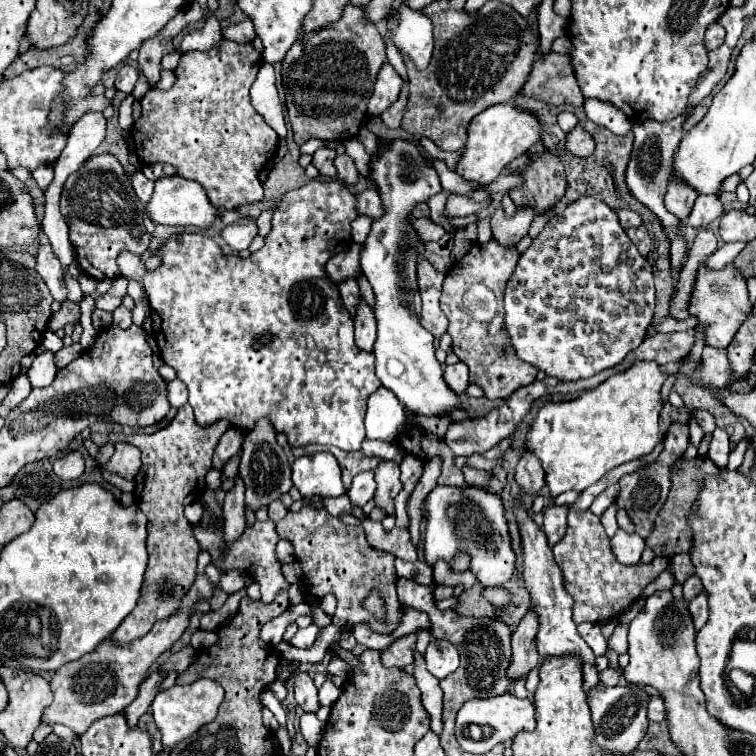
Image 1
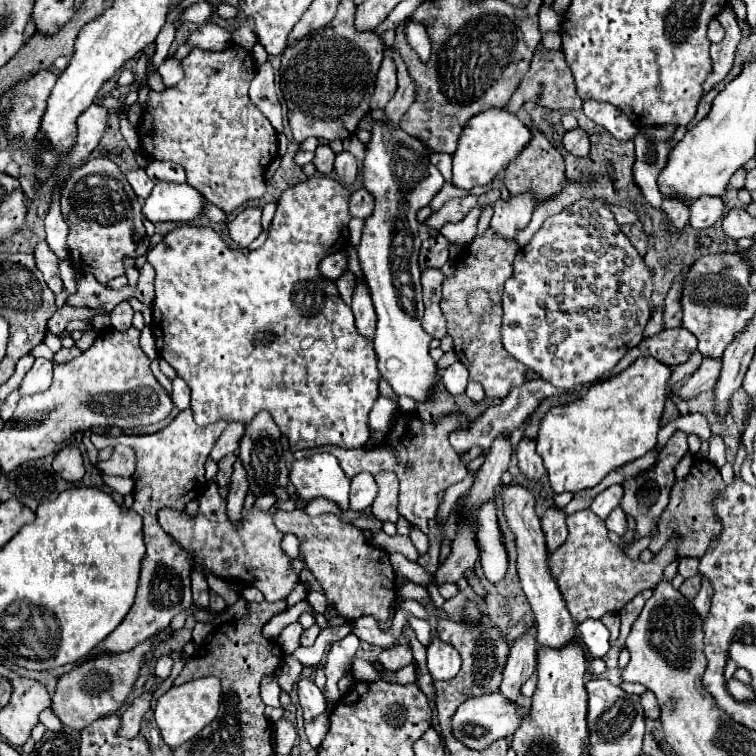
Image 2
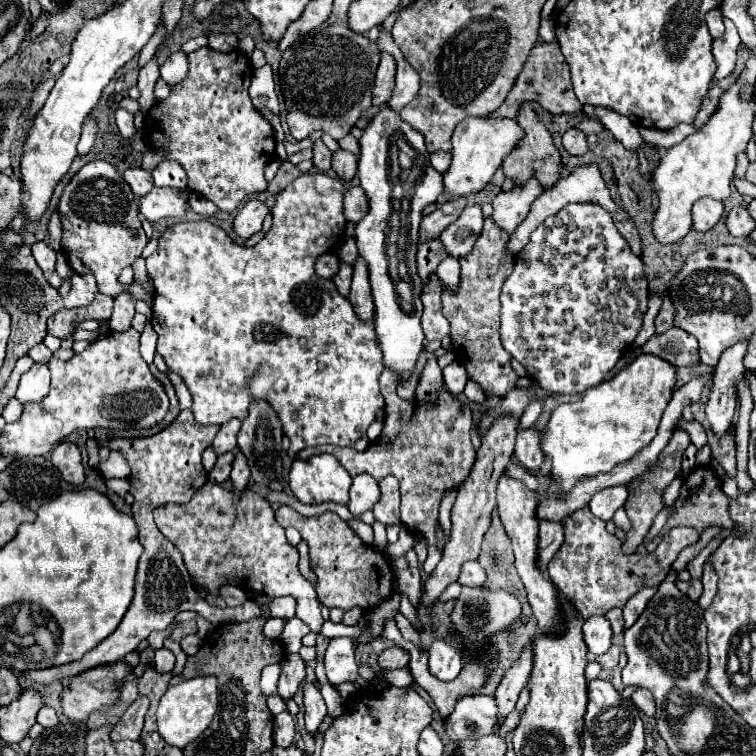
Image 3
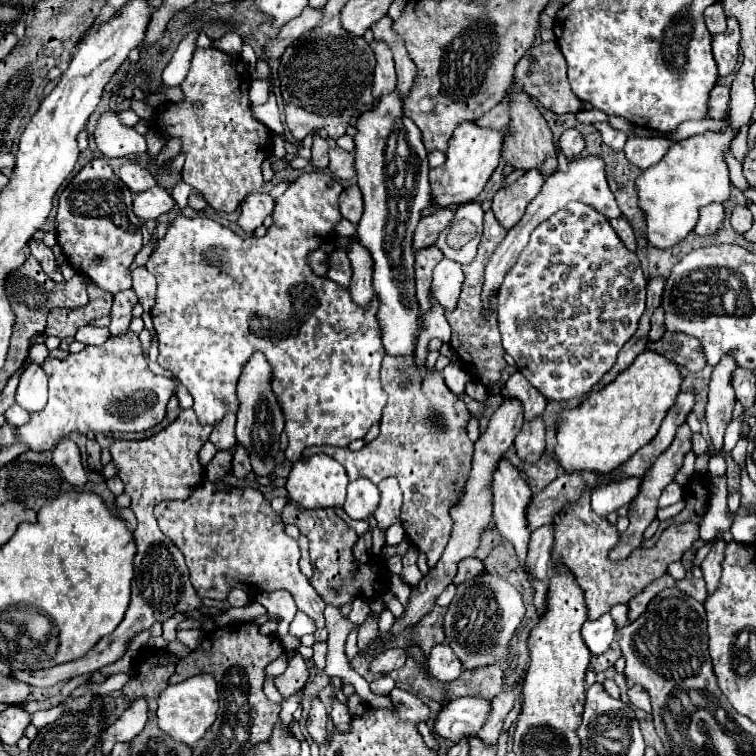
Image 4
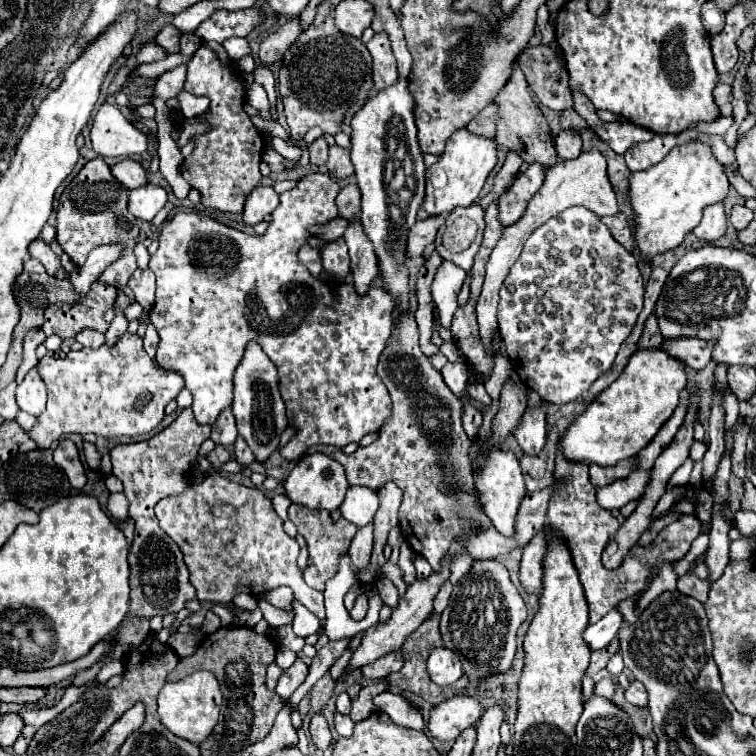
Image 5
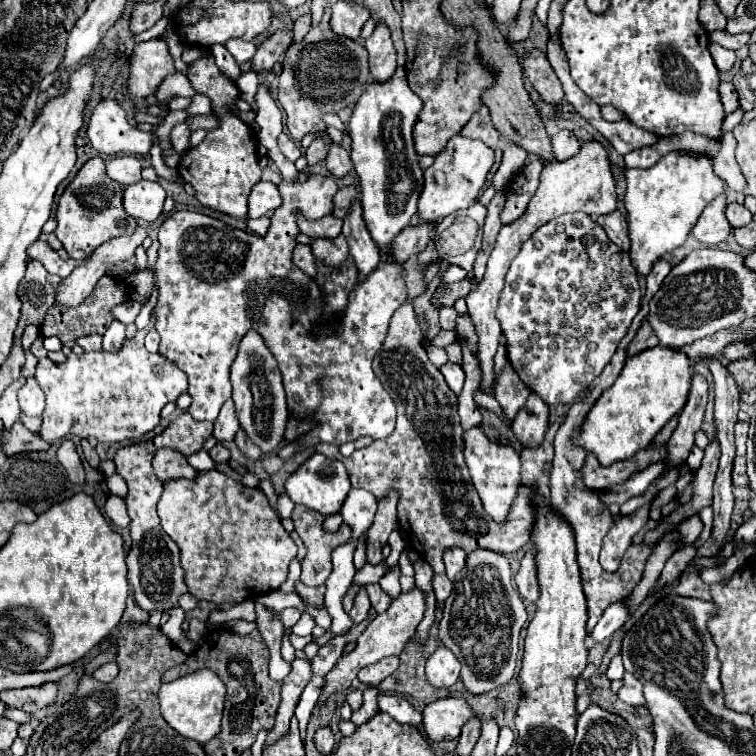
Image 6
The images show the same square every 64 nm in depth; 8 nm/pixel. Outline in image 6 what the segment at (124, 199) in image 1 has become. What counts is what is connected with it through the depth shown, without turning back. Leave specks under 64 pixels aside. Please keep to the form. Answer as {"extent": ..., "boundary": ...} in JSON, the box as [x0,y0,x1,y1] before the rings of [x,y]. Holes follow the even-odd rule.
{"extent":[56,156,136,260],"boundary":[[[100,156],[90,158],[78,170],[76,178],[68,184],[58,200],[56,220],[56,236],[60,238],[68,256],[76,260],[92,254],[100,244],[108,242],[110,238],[132,234],[136,230],[136,220],[132,216],[126,216],[122,208],[122,186],[106,176],[104,160]]]}

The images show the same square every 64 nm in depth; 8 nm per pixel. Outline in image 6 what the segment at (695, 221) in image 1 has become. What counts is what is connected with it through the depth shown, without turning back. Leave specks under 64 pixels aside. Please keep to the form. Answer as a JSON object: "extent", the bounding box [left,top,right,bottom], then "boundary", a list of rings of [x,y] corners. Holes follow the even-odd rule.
{"extent":[692,190,732,246],"boundary":[[[726,190],[720,196],[716,196],[716,200],[712,200],[704,208],[702,216],[698,218],[698,224],[694,226],[692,234],[700,242],[716,246],[716,244],[724,242],[730,236],[732,226],[730,226],[730,222],[724,216],[724,206],[726,206]]]}

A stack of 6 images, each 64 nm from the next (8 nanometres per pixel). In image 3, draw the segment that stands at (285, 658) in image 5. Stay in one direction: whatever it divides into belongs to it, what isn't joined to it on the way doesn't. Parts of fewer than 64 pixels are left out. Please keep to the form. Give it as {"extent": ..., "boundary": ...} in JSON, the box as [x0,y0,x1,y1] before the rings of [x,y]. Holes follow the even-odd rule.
{"extent":[260,664,280,696],"boundary":[[[270,664],[262,670],[262,680],[260,680],[260,688],[264,690],[264,696],[276,694],[276,682],[280,676],[280,664]]]}

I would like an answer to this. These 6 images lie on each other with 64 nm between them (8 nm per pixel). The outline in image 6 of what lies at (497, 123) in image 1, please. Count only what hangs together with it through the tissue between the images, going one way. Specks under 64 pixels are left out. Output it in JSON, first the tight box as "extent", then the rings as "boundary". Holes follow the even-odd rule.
{"extent":[418,136,494,222],"boundary":[[[454,136],[446,148],[434,158],[434,164],[424,170],[424,188],[418,200],[418,216],[422,222],[440,222],[456,210],[464,210],[474,204],[480,188],[484,186],[486,174],[494,164],[494,150],[480,140],[466,140]]]}

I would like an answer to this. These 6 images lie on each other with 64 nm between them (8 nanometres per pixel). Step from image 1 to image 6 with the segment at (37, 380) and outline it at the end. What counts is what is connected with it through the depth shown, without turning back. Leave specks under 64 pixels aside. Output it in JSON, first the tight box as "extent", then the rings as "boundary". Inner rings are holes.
{"extent":[18,378,44,416],"boundary":[[[36,378],[26,380],[26,384],[22,386],[18,394],[18,400],[20,400],[20,410],[24,416],[42,416],[44,396],[42,396],[42,390],[38,388]]]}

